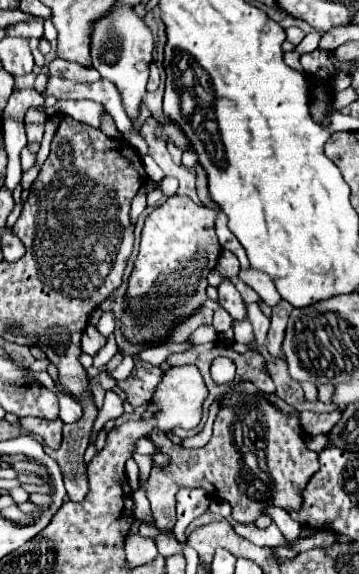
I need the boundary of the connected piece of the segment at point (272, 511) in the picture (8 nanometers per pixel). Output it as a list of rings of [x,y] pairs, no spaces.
[[[267,506],[265,512],[261,512],[265,516],[269,516],[273,520],[273,524],[277,524],[277,528],[281,530],[281,534],[287,540],[295,540],[301,534],[301,524],[297,524],[285,510],[277,508],[277,506]]]

